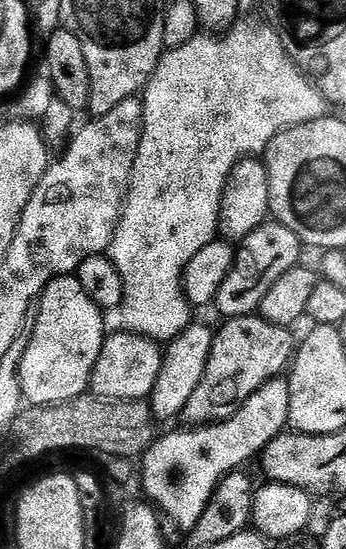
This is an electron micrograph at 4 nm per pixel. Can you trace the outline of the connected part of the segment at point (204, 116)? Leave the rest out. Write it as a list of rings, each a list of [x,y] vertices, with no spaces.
[[[239,19],[233,26],[221,34],[199,34],[192,38],[192,42],[184,42],[184,46],[163,51],[160,62],[147,82],[142,100],[142,141],[138,151],[138,162],[132,170],[130,188],[126,191],[126,202],[122,205],[122,218],[118,222],[118,229],[114,231],[114,241],[110,243],[108,255],[111,262],[120,270],[120,278],[124,278],[126,293],[122,299],[120,315],[126,319],[125,327],[135,332],[137,336],[146,336],[149,340],[169,342],[185,332],[192,323],[192,305],[182,288],[182,276],[186,267],[204,246],[208,246],[219,235],[218,219],[222,196],[226,192],[226,183],[231,172],[242,163],[247,154],[265,153],[267,146],[284,130],[310,124],[313,120],[321,120],[327,115],[328,101],[314,86],[314,81],[294,63],[294,59],[286,53],[286,47],[278,33],[269,23],[261,24],[258,20]]]

